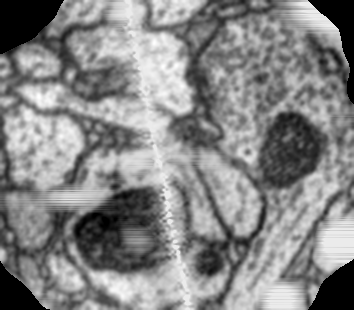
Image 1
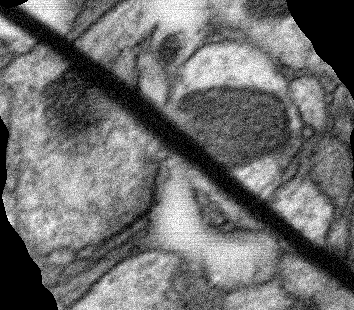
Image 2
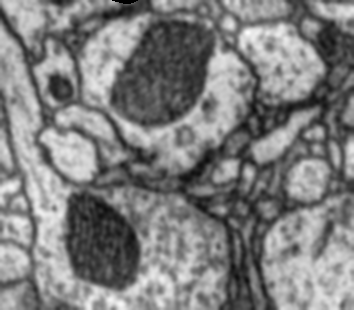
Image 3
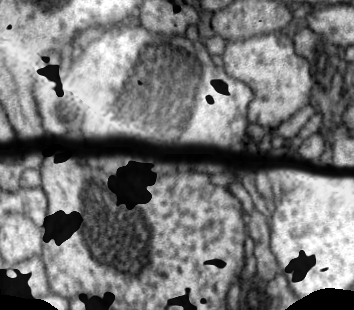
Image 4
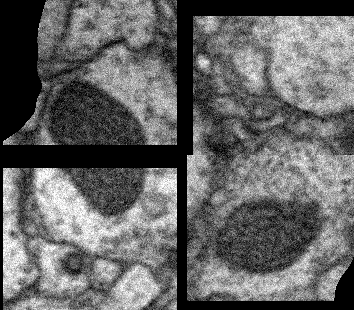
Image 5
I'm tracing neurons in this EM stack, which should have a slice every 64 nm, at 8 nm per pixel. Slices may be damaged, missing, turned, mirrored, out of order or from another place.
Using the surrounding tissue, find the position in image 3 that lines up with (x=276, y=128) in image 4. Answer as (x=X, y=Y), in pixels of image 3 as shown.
(x=285, y=108)

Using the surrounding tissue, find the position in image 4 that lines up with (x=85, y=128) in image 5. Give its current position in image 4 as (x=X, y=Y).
(x=158, y=88)

